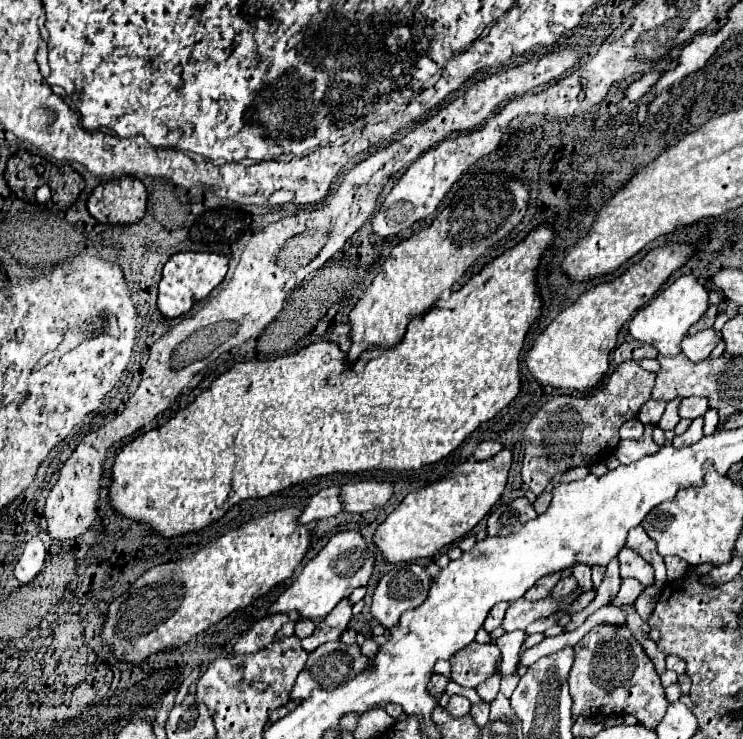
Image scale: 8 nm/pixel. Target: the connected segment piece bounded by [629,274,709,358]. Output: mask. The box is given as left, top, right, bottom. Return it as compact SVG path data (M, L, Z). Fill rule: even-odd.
M693 274L679 276L673 284L663 288L649 304L645 304L635 318L629 322L629 334L635 340L653 344L659 354L663 356L679 356L681 354L681 340L687 336L687 330L705 316L709 308L709 290L697 282Z

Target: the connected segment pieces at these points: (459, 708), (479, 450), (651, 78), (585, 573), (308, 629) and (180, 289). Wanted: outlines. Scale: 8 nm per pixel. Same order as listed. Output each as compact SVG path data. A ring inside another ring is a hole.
M451 696L449 704L447 704L447 712L453 716L453 718L461 718L465 714L469 714L471 710L471 702L463 696Z
M489 440L489 442L481 442L477 448L475 448L475 452L473 452L473 458L475 460L487 460L487 458L491 458L491 456L495 456L499 450L501 450L503 446L501 446L501 442L497 442L497 440Z
M659 70L645 74L643 78L635 80L635 82L625 90L625 98L627 98L629 102L637 102L641 96L645 96L645 94L651 90L651 86L653 86L659 78L661 78L661 72L659 72Z
M585 564L573 566L573 576L577 578L581 590L591 590L591 588L593 588L593 582L591 582L591 568L589 568L589 566L585 566Z
M303 618L303 620L297 620L297 626L295 626L295 634L299 638L307 638L315 632L315 622L309 620L309 618Z
M183 252L171 256L163 268L163 278L159 282L157 308L165 318L177 318L187 314L195 302L205 300L213 288L217 288L227 272L225 256L213 256L207 252Z

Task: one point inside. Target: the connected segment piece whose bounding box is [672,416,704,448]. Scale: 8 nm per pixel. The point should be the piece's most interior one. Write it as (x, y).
(695, 432)

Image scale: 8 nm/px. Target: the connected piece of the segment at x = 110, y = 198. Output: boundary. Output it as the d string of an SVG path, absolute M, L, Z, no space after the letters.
M123 176L97 186L87 206L89 214L101 224L135 224L145 216L147 196L141 180Z

